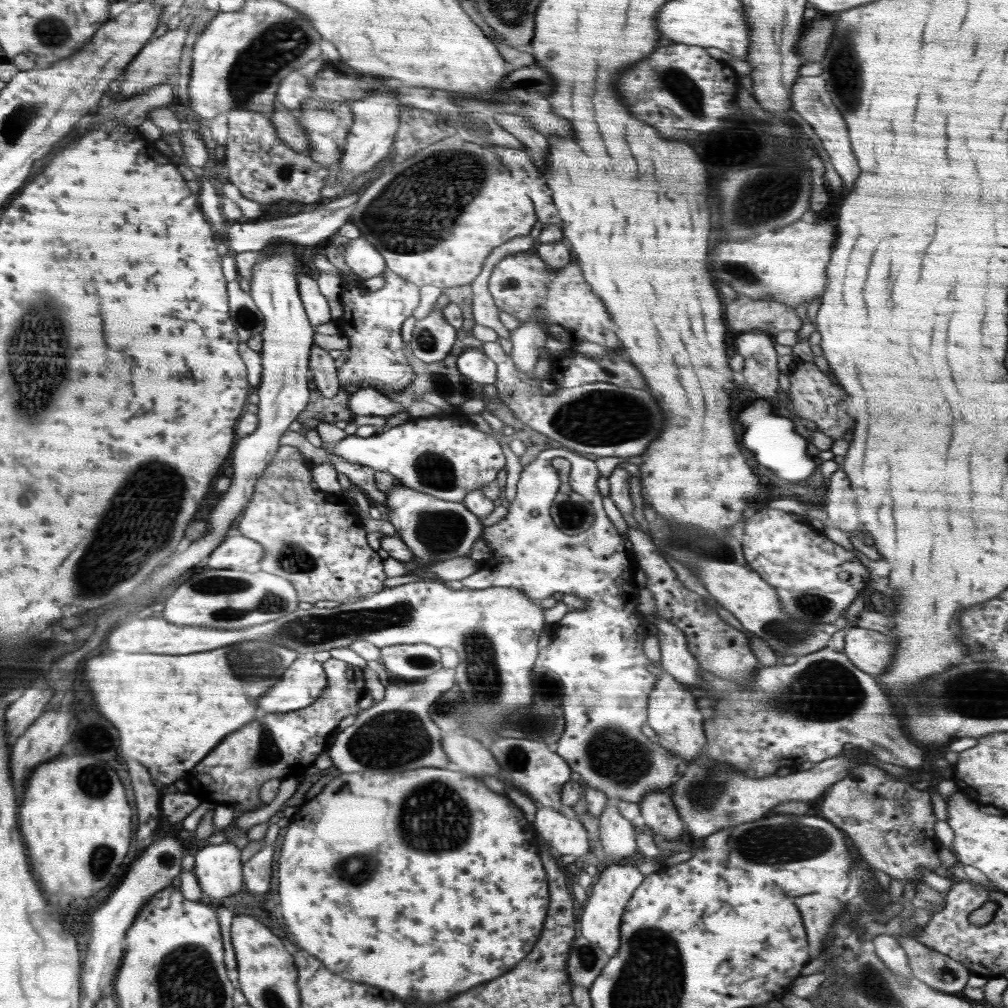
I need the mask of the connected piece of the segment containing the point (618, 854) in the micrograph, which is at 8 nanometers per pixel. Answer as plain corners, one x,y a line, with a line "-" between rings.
609,800
599,816
599,837
608,856
606,860
618,863
618,860
624,860
634,854
637,840
632,821
623,817
614,803
615,800

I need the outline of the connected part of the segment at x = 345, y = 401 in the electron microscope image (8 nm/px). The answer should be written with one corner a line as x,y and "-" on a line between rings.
342,387
331,399
312,400
308,404
308,410
304,410
304,428
317,428
320,421
332,424
338,420
352,422
355,416
349,410
350,392
351,390

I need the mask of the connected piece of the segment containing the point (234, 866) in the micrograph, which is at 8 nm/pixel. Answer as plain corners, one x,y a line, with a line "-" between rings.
224,843
205,846
196,853
193,869
204,896
220,900
244,888
240,851
234,843

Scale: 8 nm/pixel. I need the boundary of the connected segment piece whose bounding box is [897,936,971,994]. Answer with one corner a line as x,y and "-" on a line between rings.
898,936
905,950
911,973
934,990
959,994
966,987
971,973
960,962
928,948
910,937

